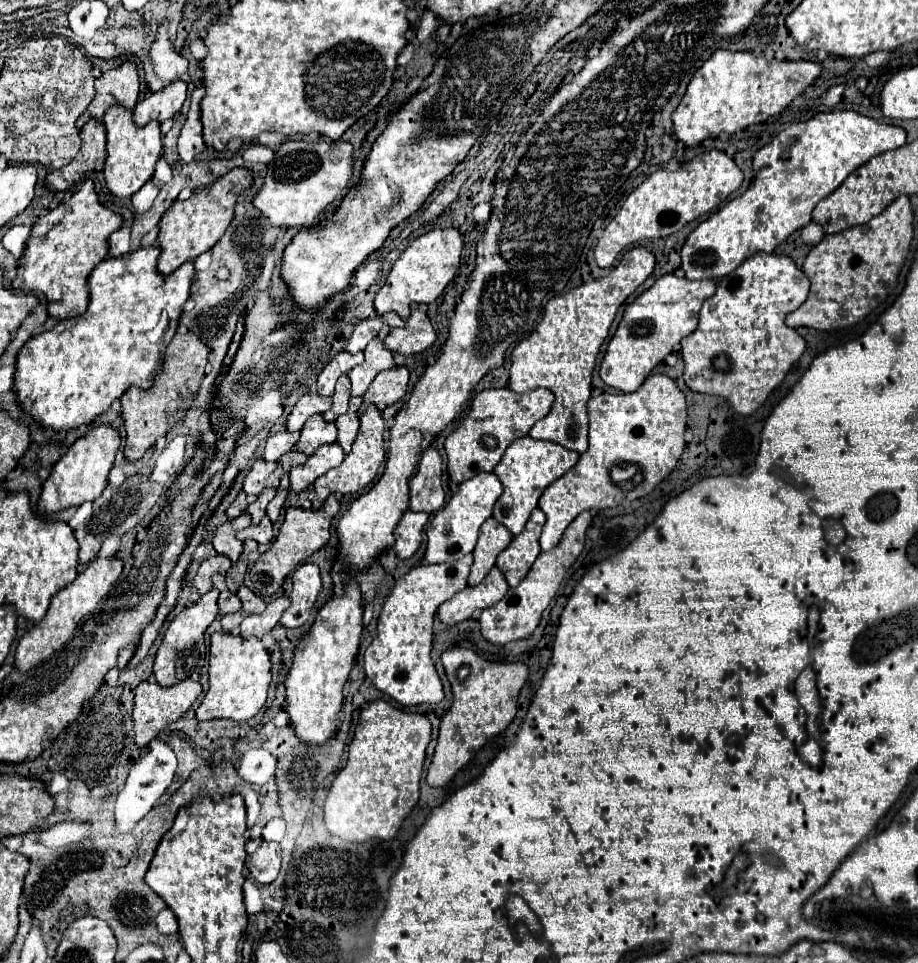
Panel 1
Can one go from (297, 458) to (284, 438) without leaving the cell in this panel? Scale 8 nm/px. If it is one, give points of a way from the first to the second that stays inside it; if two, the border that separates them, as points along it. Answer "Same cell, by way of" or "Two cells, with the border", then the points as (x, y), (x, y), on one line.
Two cells, with the border (278, 462), (286, 453), (289, 453), (290, 451), (292, 451), (292, 449), (294, 449)

